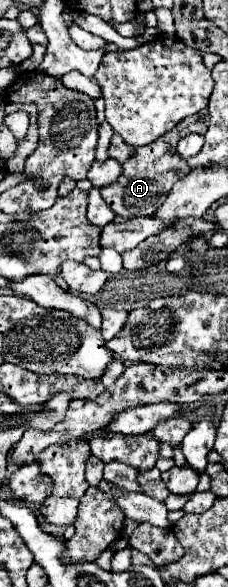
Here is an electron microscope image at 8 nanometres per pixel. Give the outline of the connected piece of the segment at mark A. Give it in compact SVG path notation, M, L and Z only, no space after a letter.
M204 109L202 113L196 113L192 117L186 117L184 121L180 121L180 125L172 127L168 133L160 135L156 141L152 141L152 145L144 145L144 147L132 147L128 145L120 135L114 135L110 139L110 146L108 150L108 157L116 159L122 165L122 173L120 177L106 185L102 191L102 199L110 205L110 209L120 215L120 217L144 217L144 215L152 215L156 213L156 209L164 203L164 199L168 197L172 185L188 175L188 165L182 157L178 157L178 169L170 169L170 171L164 171L164 173L158 173L156 169L156 161L164 155L174 155L176 153L176 145L182 137L190 135L192 131L196 131L198 135L204 135L206 129L208 129L208 109Z

